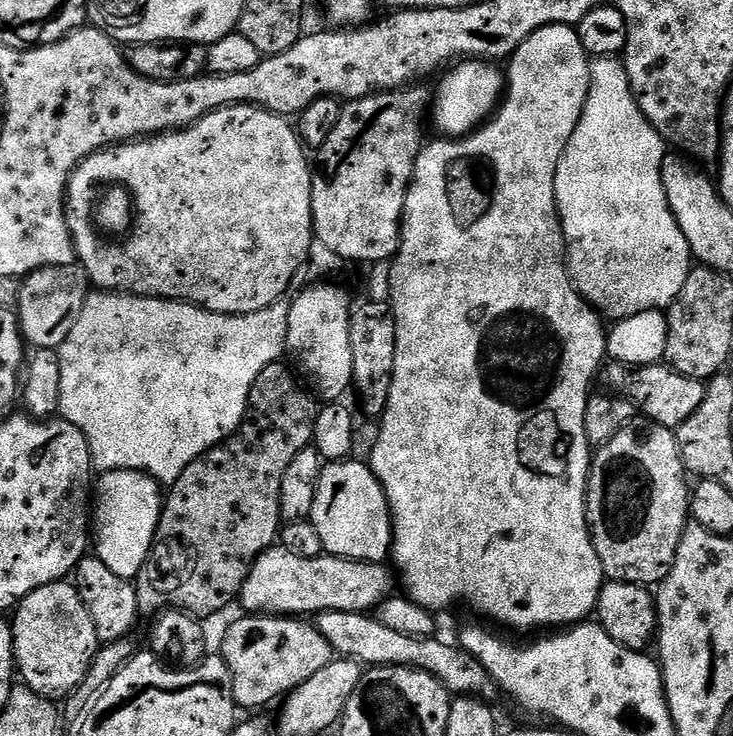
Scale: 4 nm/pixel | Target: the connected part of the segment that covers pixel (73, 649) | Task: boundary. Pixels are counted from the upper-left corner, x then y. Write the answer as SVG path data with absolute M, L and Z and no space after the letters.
M67 579L56 580L46 586L38 586L21 600L11 617L12 658L15 671L34 694L47 696L56 702L67 698L86 678L92 660L101 647L94 630L94 618L82 602L75 583Z

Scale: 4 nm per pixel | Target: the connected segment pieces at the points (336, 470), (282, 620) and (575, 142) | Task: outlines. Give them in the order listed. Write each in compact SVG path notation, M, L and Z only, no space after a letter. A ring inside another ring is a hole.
M357 458L325 463L316 482L314 506L311 521L318 530L318 538L322 538L325 553L340 556L343 560L367 560L384 562L392 551L392 511L388 508L388 498L380 480L373 474L371 467Z
M248 614L243 618L229 626L222 649L232 675L232 699L241 709L260 708L271 700L279 701L302 686L302 682L314 678L322 666L334 659L330 642L307 619L267 614Z
M602 56L593 59L591 65L590 94L586 98L582 118L578 126L574 126L574 134L570 134L570 142L556 163L554 194L572 283L601 317L615 322L634 314L667 309L678 298L682 286L686 286L686 278L694 267L694 257L671 212L663 188L664 139L642 114L632 93L623 59ZM595 228L606 239L612 240L605 248L591 248L584 244L584 232L592 232Z

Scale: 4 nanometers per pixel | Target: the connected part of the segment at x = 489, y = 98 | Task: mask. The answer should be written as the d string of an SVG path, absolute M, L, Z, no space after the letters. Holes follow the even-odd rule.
M465 60L443 73L444 81L434 92L434 103L430 108L430 120L436 123L441 137L463 138L475 132L495 113L506 91L506 76L495 63L482 60ZM448 72L448 73L447 73Z

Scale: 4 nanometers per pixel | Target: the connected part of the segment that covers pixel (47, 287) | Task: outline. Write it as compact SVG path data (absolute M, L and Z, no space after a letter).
M79 267L40 268L23 277L20 288L18 319L21 333L33 349L59 349L64 338L74 330L74 322L82 314L82 306L90 295L90 281Z

